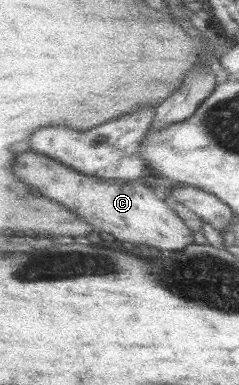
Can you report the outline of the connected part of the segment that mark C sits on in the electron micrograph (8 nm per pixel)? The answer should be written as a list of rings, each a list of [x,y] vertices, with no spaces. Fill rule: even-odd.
[[[36,152],[20,156],[16,174],[30,186],[38,188],[44,196],[62,203],[78,213],[82,219],[94,223],[95,230],[108,236],[116,236],[114,240],[148,244],[174,252],[182,252],[188,246],[196,244],[195,230],[188,226],[180,213],[156,188],[148,185],[148,180],[144,177],[138,180],[98,178]]]

